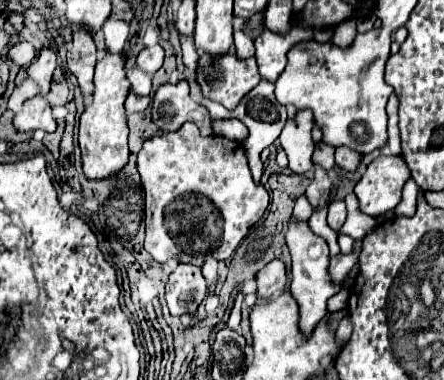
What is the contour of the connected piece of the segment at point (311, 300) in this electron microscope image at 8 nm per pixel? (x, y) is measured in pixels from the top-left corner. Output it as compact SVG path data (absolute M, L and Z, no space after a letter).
M295 217L289 221L289 229L285 235L287 247L291 251L291 293L299 303L301 309L301 331L305 335L311 333L311 329L315 329L315 325L321 321L321 317L327 311L327 299L333 297L335 293L341 291L343 283L333 283L331 275L329 275L329 247L325 245L325 241L321 241L321 237L317 237L307 221L297 221Z

